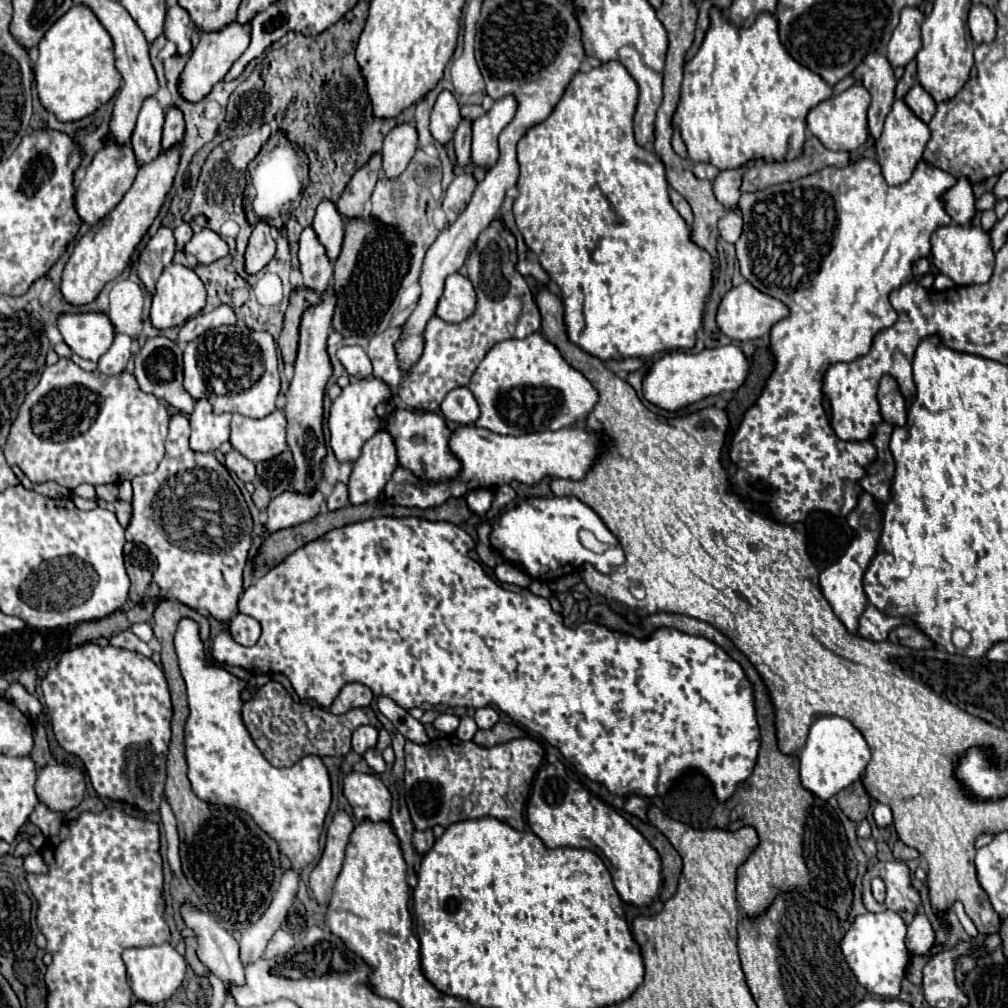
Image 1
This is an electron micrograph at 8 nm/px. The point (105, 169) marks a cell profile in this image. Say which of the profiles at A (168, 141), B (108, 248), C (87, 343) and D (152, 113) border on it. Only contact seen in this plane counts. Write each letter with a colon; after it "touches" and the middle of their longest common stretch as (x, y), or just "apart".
A: apart
B: touches (119, 201)
C: apart
D: touches (134, 154)

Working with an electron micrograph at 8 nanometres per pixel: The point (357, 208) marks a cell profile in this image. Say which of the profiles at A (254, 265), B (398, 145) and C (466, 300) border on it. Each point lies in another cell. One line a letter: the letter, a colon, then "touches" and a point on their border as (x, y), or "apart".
A: apart
B: touches (381, 163)
C: apart

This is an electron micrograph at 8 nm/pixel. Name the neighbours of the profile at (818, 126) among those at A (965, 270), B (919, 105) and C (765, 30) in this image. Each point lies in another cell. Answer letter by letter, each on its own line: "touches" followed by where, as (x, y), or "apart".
A: apart
B: apart
C: touches (811, 109)

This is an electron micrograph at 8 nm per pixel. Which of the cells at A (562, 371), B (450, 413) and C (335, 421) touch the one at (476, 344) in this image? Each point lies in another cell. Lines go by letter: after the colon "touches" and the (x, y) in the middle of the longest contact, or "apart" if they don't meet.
A: touches (494, 344)
B: touches (449, 391)
C: touches (383, 380)

